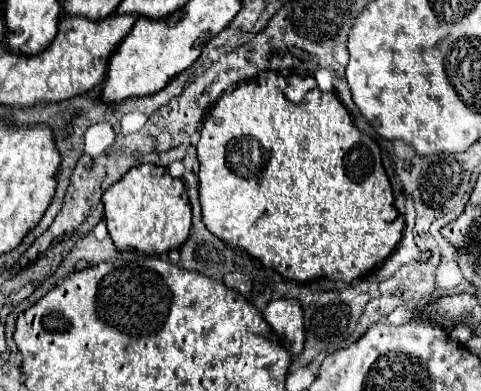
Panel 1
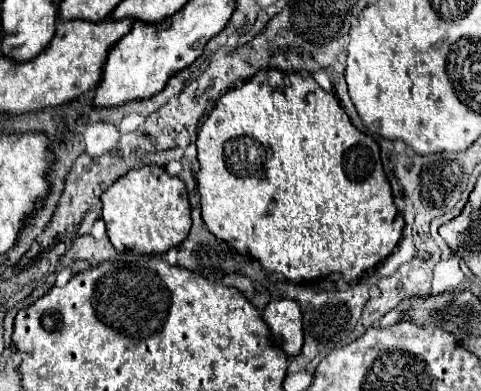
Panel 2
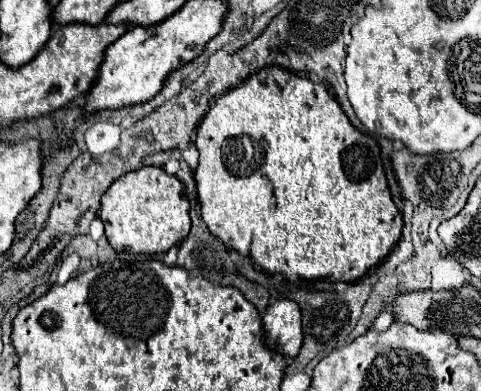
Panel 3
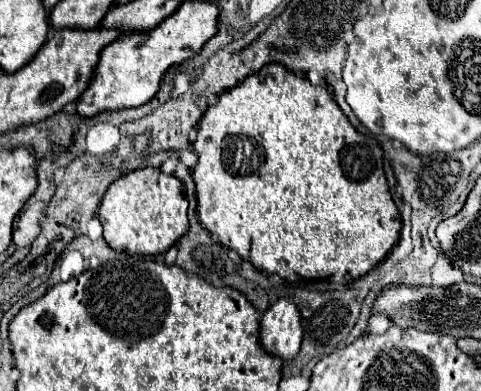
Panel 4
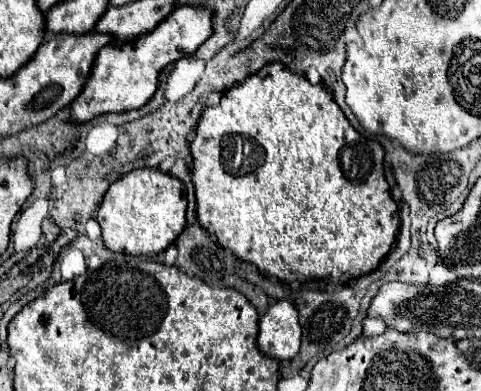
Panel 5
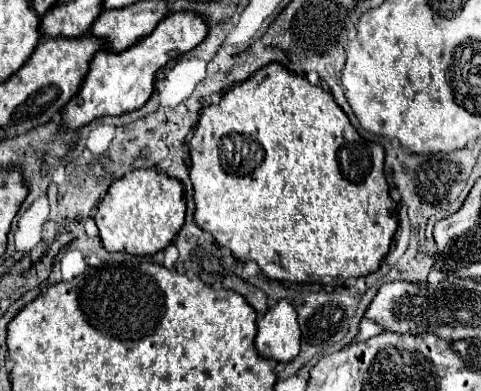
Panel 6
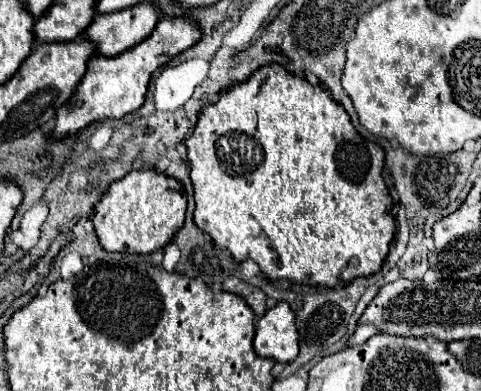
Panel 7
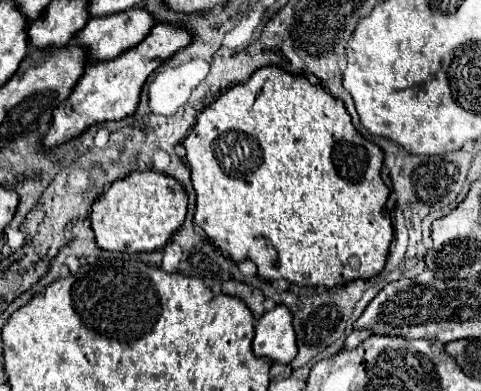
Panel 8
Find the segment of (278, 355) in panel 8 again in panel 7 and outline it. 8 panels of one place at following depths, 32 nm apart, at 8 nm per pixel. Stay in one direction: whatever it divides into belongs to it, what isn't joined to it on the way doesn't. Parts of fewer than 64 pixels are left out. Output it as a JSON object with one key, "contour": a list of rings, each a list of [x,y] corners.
{"contour":[[[286,302],[276,304],[258,320],[254,350],[262,358],[272,358],[284,364],[298,356],[296,314]]]}

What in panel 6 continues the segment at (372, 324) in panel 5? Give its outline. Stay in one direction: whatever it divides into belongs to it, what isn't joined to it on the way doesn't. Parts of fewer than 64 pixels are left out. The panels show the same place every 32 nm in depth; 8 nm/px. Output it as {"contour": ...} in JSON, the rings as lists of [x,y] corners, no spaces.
{"contour":[[[362,320],[356,342],[364,342],[364,340],[368,340],[368,338],[372,338],[372,336],[382,334],[382,332],[384,332],[384,328],[382,328],[378,322],[374,322],[374,320]]]}

